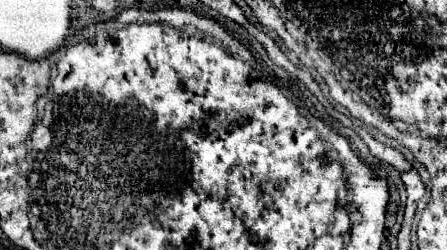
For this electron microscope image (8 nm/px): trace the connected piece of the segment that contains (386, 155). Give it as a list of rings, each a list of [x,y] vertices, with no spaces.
[[[355,128],[357,130],[357,134],[361,136],[361,140],[369,146],[369,150],[371,150],[371,154],[373,154],[373,158],[377,158],[377,160],[381,160],[381,162],[387,162],[387,164],[391,164],[397,172],[407,172],[407,168],[411,168],[411,164],[403,158],[403,154],[399,152],[399,150],[395,150],[395,148],[391,148],[391,146],[385,146],[385,144],[379,144],[379,142],[375,142],[373,138],[371,138],[371,134],[369,132],[365,132],[363,128],[359,130],[359,128]]]

